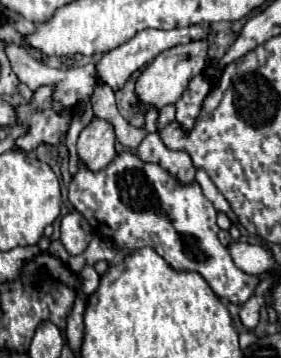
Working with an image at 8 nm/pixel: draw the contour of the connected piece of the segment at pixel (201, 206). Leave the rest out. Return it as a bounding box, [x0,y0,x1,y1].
[69,152,257,304]

